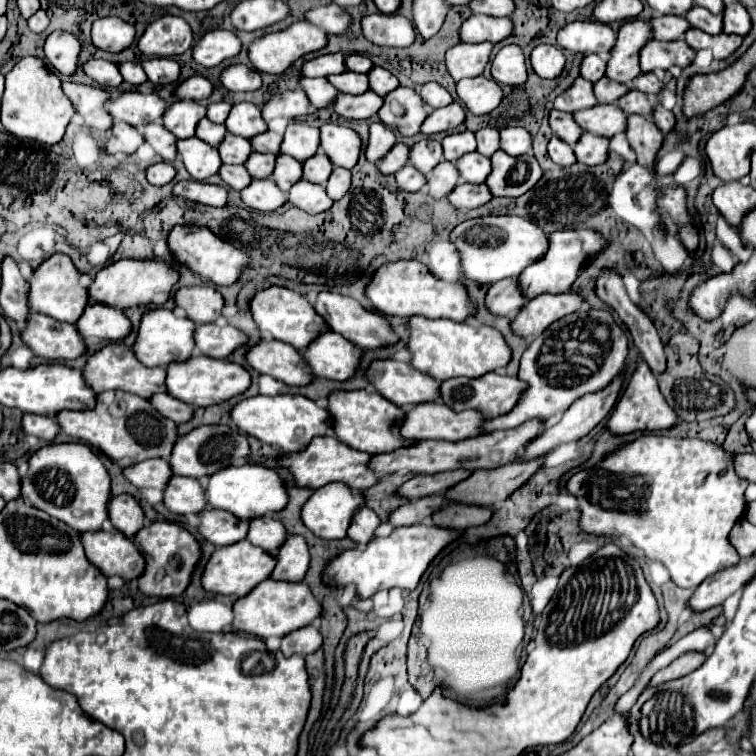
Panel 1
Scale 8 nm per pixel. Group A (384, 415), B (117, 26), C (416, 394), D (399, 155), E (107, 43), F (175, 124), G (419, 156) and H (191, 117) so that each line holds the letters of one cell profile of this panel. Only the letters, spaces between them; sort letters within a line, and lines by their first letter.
A
B E
C
D
F H
G

